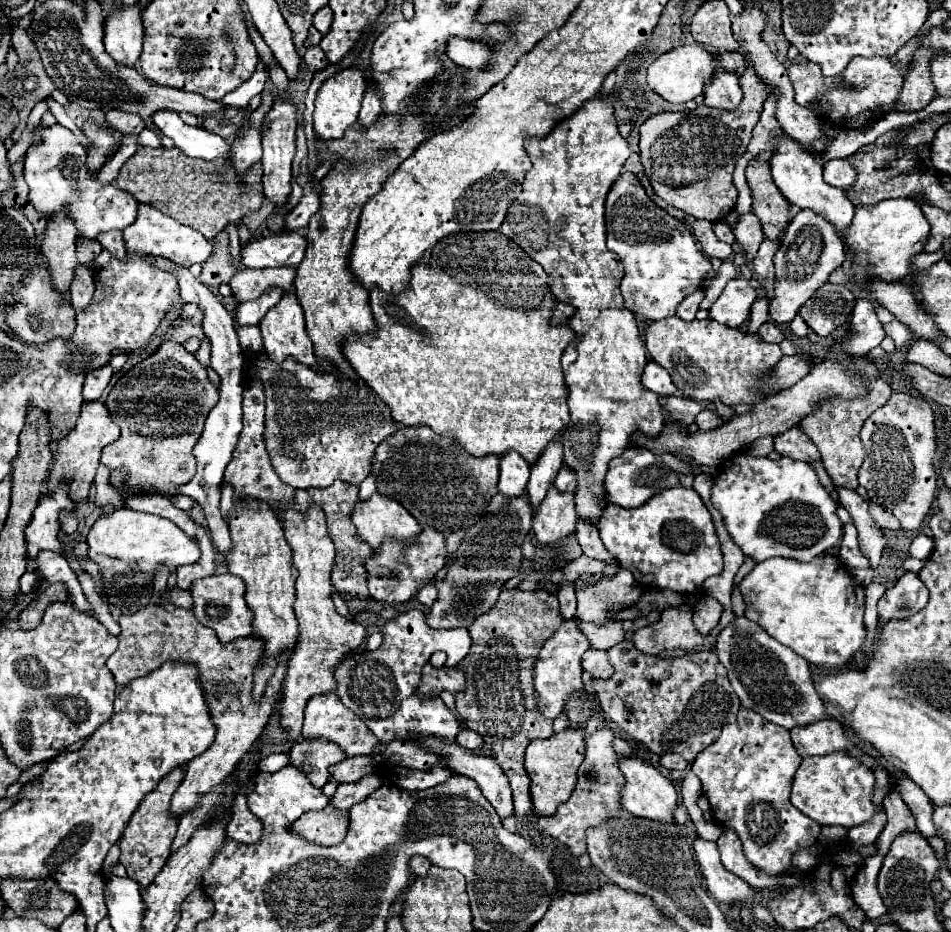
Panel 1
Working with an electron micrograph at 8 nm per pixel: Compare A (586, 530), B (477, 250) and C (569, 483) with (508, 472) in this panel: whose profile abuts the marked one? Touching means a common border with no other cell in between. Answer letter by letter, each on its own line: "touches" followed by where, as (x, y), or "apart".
A: apart
B: touches (519, 454)
C: apart

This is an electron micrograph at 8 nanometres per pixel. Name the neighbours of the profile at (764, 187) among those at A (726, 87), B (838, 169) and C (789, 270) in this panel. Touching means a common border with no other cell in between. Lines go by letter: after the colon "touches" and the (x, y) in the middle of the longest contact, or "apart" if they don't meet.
A: apart
B: apart
C: touches (785, 230)

